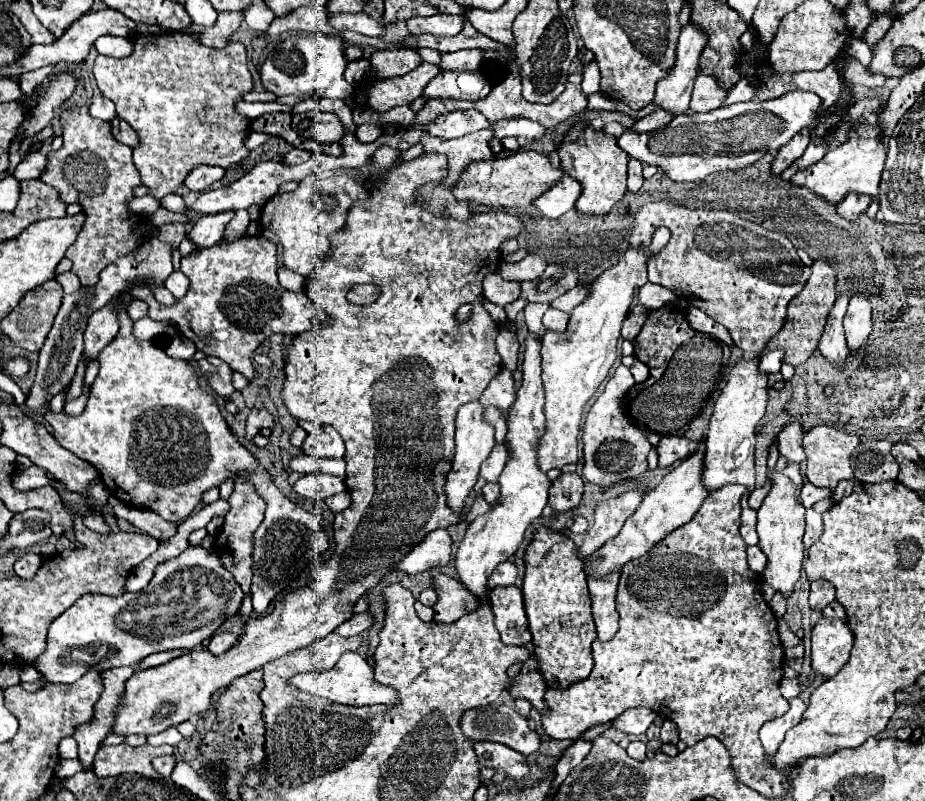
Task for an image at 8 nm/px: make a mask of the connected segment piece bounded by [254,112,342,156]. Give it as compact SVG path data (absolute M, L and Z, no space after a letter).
M284 112L264 114L264 116L254 120L254 130L256 132L264 132L264 134L280 136L288 144L292 144L294 148L312 150L312 152L326 152L330 156L340 156L342 154L342 146L340 144L316 144L316 140L300 140L300 136L296 136L296 132L292 132L290 120L292 120L292 116L284 114Z

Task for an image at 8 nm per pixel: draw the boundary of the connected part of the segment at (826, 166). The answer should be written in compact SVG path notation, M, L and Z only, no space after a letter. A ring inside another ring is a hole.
M876 98L858 100L852 108L848 108L848 116L852 120L862 120L860 126L856 126L850 132L850 138L840 148L828 152L822 160L812 164L812 168L796 172L790 182L794 186L802 186L802 188L812 190L816 196L824 198L830 204L838 204L850 192L876 196L878 182L880 182L880 172L884 168L886 150L888 150L886 142L882 142L882 136L876 130L876 110L878 108L880 108L880 102ZM862 116L866 116L866 118L862 118Z

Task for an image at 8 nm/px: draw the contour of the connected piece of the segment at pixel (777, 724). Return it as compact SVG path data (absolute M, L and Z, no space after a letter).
M796 696L796 698L790 700L790 710L784 716L766 722L760 728L760 740L762 740L762 746L766 750L766 756L774 756L774 752L778 750L778 744L782 742L786 730L790 730L792 726L796 726L800 722L804 710L806 710L806 704L802 702L802 698Z

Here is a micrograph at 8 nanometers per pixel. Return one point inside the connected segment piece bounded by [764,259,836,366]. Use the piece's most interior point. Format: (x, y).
(807, 313)

